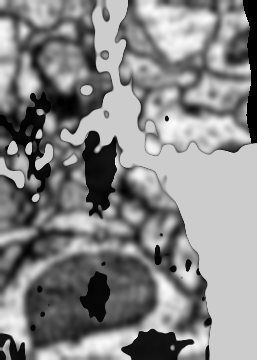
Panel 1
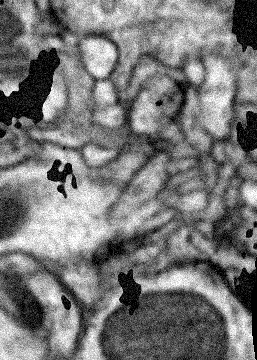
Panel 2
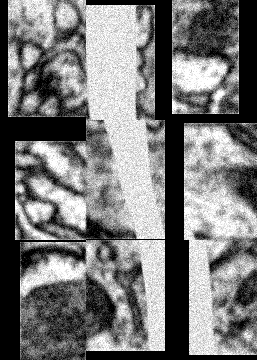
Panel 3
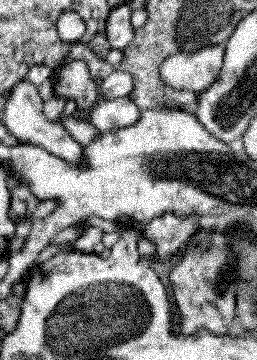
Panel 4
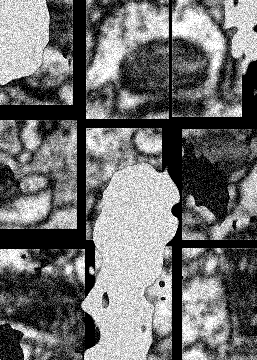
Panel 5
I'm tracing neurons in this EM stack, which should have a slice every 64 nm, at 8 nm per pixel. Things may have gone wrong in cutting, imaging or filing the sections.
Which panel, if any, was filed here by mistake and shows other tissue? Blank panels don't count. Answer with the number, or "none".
none

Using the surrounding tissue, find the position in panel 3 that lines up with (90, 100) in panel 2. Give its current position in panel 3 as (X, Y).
(147, 71)

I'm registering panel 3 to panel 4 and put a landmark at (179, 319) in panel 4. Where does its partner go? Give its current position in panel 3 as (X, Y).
(137, 323)

